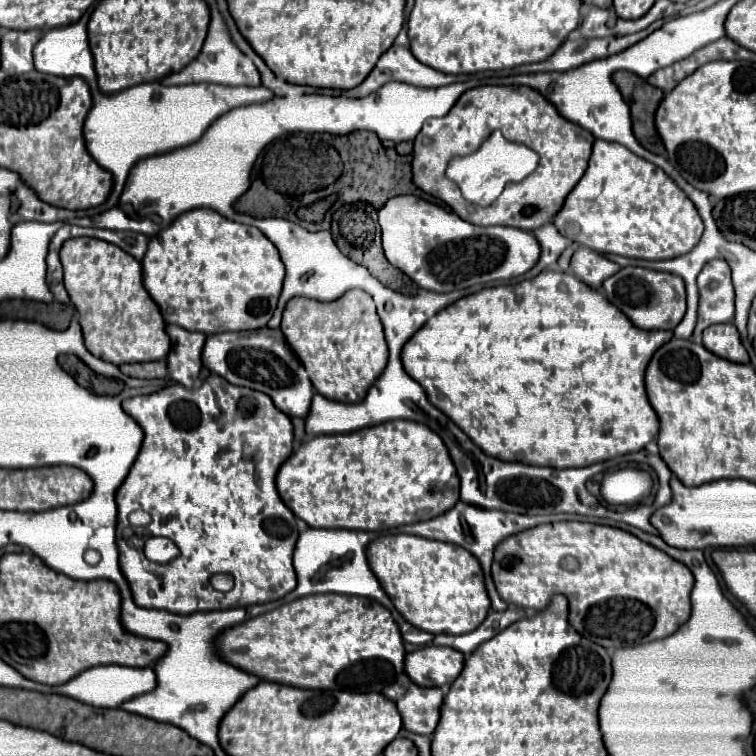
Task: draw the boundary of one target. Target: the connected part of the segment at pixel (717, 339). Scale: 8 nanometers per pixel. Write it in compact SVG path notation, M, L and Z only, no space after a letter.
M731 322L709 326L703 332L703 346L725 360L739 362L739 364L749 362L749 354L745 350L745 346L741 344L741 338L739 338L739 332L735 330L735 324L731 324Z

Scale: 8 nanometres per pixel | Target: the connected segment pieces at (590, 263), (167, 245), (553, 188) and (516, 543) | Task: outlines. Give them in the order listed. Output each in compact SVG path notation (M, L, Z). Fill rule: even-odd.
M579 246L571 258L571 272L587 282L587 286L591 288L601 288L603 280L607 280L609 276L613 276L615 272L619 272L619 264L607 260L603 254L591 250L591 248L585 248L585 246Z
M211 208L181 214L167 230L151 238L141 264L143 284L159 304L165 322L203 334L267 326L285 278L279 250L267 236Z
M477 86L467 90L465 94L461 94L459 102L455 102L455 106L449 110L447 116L443 118L429 118L423 124L423 130L417 134L415 138L415 158L413 158L413 182L427 194L433 194L435 198L443 200L457 216L461 216L463 220L477 224L477 226L513 226L513 228L521 228L527 232L533 232L549 222L553 222L553 218L561 212L567 194L575 188L575 184L581 180L581 176L587 170L587 162L591 156L591 148L593 148L595 136L589 134L585 128L569 122L567 118L563 118L557 108L543 96L539 94L535 88L529 86ZM495 130L501 130L503 136L507 140L517 140L525 146L529 146L531 150L535 150L539 154L539 166L535 168L535 172L531 172L523 182L511 182L505 186L503 194L487 208L481 206L471 206L463 196L461 190L455 186L455 182L451 182L445 174L449 162L457 156L463 154L471 154L475 152L489 134L493 134Z
M571 520L541 524L531 530L523 530L495 548L491 574L499 590L499 596L503 596L507 604L543 610L553 594L567 596L569 620L573 628L607 650L667 638L673 632L677 632L679 626L685 624L691 616L691 590L695 584L691 570L683 562L677 562L675 558L665 554L663 550L613 526ZM563 556L575 556L581 564L579 570L563 570L559 566Z

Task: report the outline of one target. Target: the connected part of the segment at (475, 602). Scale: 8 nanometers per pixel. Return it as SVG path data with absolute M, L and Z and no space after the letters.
M387 534L371 542L367 560L395 608L419 630L465 634L479 628L491 610L481 564L463 546L411 534Z

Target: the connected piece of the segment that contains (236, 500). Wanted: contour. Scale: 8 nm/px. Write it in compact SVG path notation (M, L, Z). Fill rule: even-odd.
M219 376L207 380L197 390L189 390L177 384L167 386L155 394L123 400L123 410L135 418L135 422L141 424L145 432L141 452L131 466L129 476L117 490L117 546L121 548L119 562L125 578L131 582L135 604L175 614L191 614L193 610L225 610L265 604L279 600L295 590L297 576L291 558L301 533L299 535L297 530L295 514L283 504L275 484L281 464L293 452L291 418L277 410L267 394L231 386ZM135 510L149 512L153 518L151 524L139 528L131 526L127 516ZM149 536L167 536L173 542L177 540L177 546L183 550L183 554L177 558L177 562L171 564L155 564L147 560L143 554L143 542ZM217 572L233 574L233 590L217 592L209 584L209 578Z

